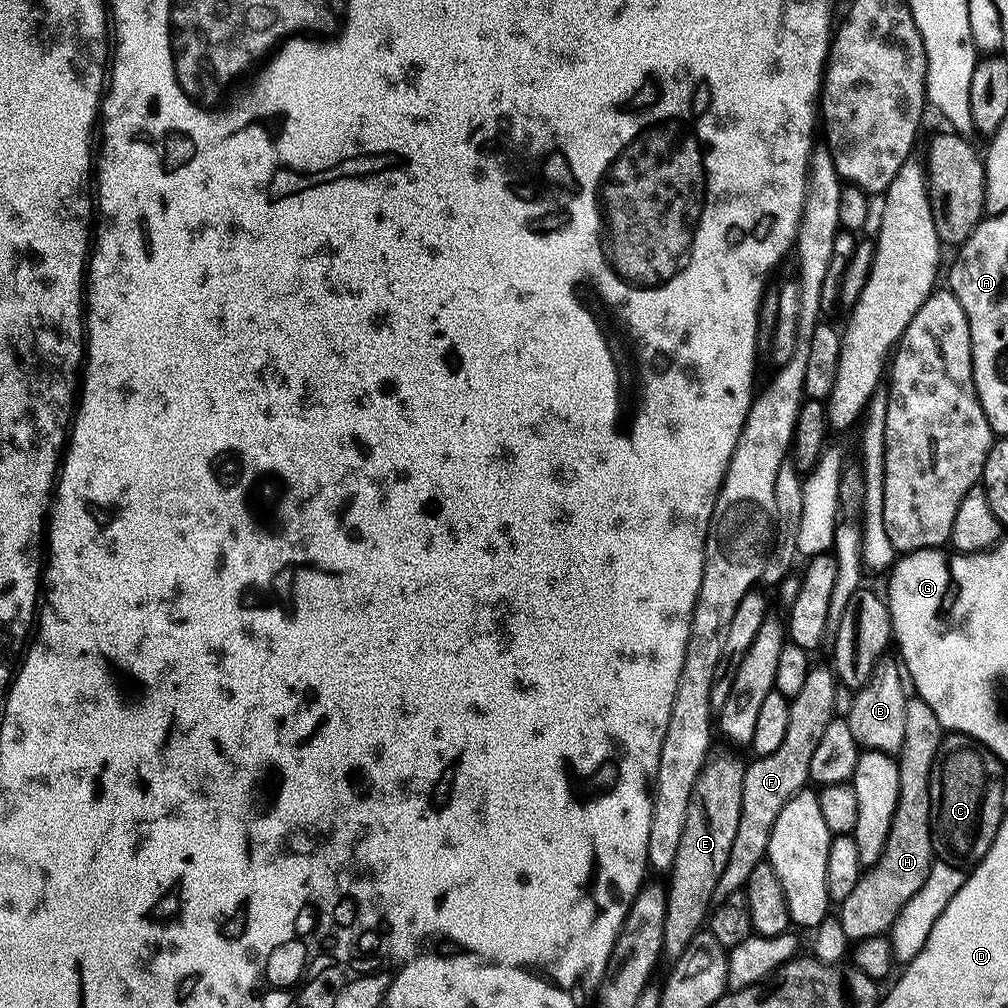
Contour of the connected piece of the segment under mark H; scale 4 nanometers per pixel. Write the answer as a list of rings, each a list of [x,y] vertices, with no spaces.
[[[919,698],[909,699],[906,738],[898,753],[898,810],[894,814],[894,826],[890,826],[890,838],[886,838],[886,850],[882,850],[882,858],[876,867],[865,871],[854,894],[850,894],[850,898],[838,908],[838,919],[849,942],[888,936],[910,898],[914,898],[914,894],[926,886],[926,878],[930,878],[930,870],[937,859],[930,822],[930,778],[945,735],[946,729],[940,725],[938,714],[930,710],[928,703]]]

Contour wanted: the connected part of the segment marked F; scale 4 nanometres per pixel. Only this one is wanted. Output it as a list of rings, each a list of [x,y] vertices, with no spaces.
[[[805,694],[790,702],[789,729],[786,730],[781,749],[770,756],[757,757],[755,763],[747,767],[746,778],[743,780],[742,819],[727,864],[725,881],[747,882],[757,866],[767,859],[773,826],[777,824],[782,810],[811,781],[810,763],[814,760],[814,753],[822,742],[827,726],[835,719],[835,699],[830,694],[812,695]]]

